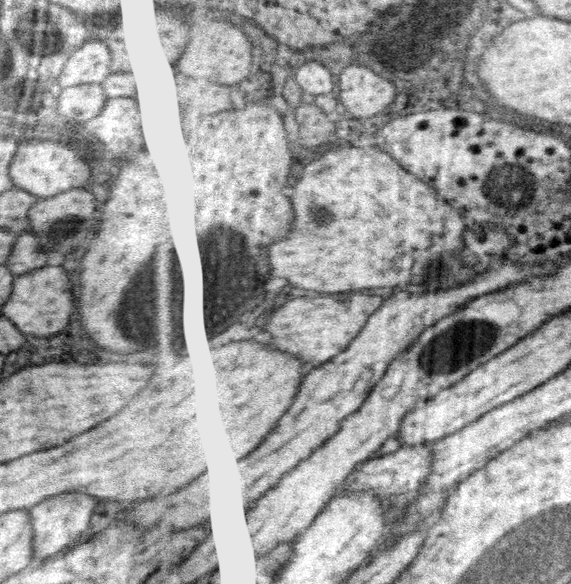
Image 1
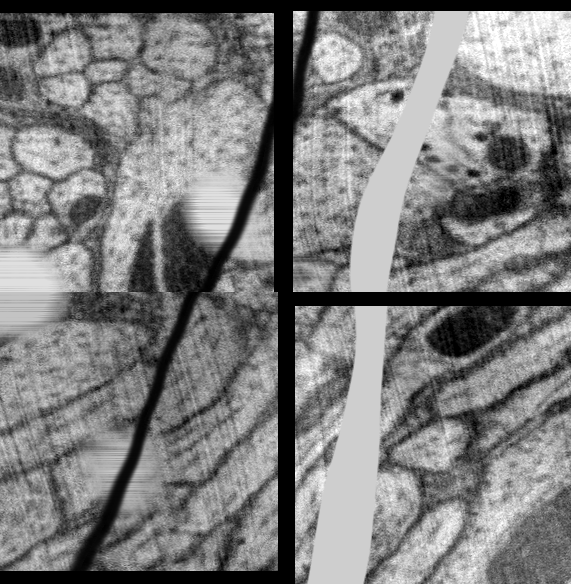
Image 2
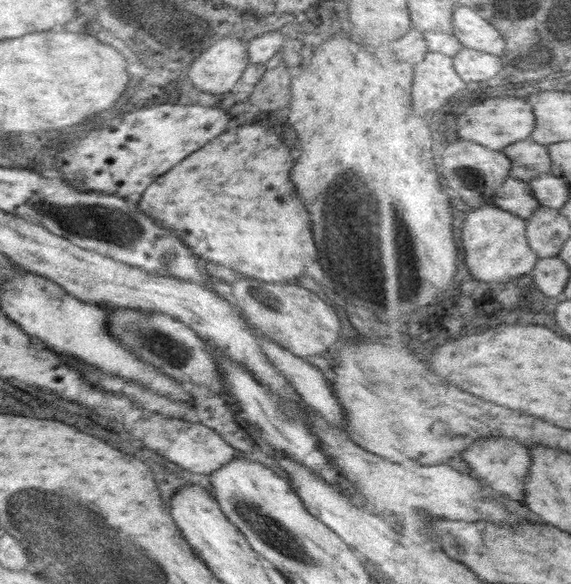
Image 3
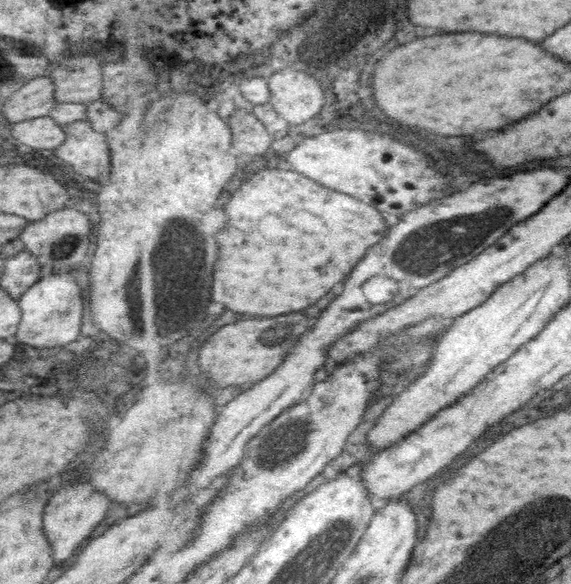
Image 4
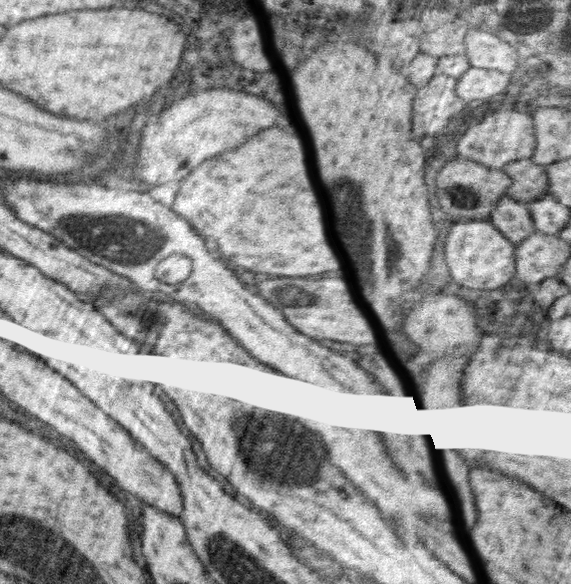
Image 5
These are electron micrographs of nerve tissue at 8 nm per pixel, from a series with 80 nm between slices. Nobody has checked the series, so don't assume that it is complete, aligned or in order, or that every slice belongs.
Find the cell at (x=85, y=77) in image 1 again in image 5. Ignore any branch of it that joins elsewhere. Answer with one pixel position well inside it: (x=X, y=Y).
(x=487, y=50)

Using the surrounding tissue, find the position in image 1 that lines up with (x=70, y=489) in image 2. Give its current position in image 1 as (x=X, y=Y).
(x=51, y=523)

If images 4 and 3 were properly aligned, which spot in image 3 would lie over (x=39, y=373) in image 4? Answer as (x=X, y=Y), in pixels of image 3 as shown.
(x=515, y=304)

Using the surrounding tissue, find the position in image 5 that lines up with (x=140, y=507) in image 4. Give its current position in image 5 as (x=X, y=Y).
(x=431, y=500)

